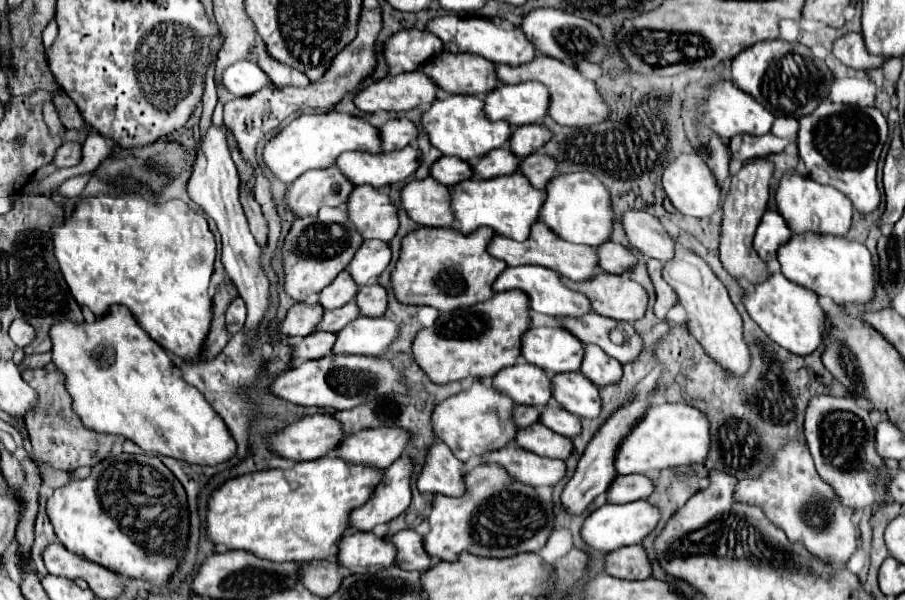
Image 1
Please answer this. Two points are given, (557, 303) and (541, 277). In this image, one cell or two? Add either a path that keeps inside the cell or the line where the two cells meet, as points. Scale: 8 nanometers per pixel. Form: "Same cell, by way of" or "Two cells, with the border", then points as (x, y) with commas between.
Same cell, by way of (547, 288)

